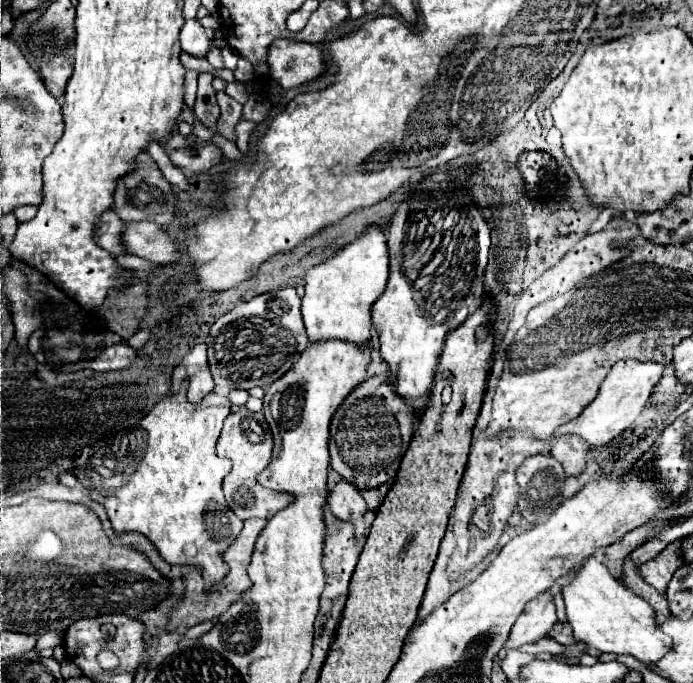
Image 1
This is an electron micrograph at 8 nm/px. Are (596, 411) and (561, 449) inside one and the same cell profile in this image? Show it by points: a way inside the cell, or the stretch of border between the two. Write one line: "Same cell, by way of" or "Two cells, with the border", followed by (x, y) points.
Two cells, with the border (553, 440), (559, 439), (564, 435), (577, 435), (578, 437), (581, 437), (584, 441)

